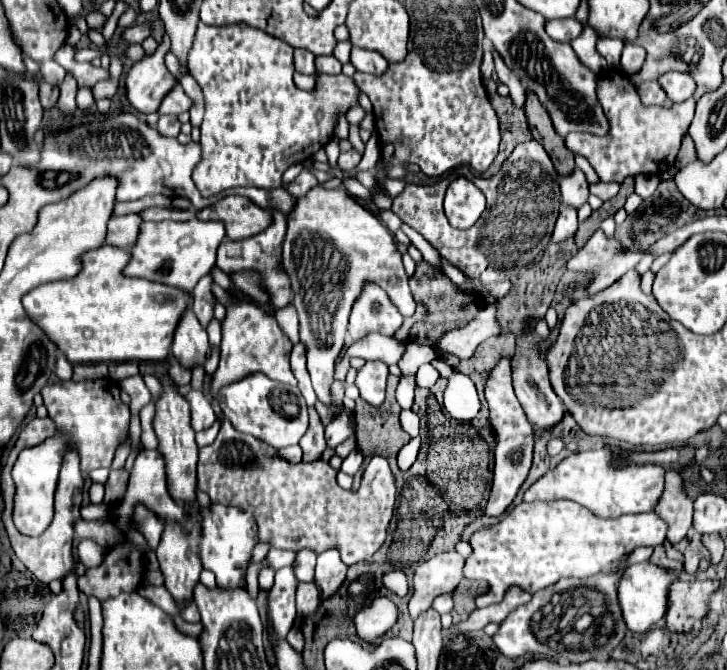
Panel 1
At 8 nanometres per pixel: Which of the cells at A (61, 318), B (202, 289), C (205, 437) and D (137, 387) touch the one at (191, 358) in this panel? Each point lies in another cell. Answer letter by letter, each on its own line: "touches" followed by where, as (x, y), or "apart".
A: touches (174, 330)
B: touches (196, 316)
C: apart
D: apart

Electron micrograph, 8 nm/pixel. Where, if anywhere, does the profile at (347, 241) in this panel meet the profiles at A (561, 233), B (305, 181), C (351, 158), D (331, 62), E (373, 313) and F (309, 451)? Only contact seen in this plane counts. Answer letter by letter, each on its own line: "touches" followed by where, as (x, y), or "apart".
A: apart
B: touches (307, 192)
C: apart
D: apart
E: touches (359, 294)
F: touches (324, 437)

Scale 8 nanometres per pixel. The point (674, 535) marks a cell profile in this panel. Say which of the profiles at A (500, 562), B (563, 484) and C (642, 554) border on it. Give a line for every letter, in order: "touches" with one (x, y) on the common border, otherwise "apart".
A: touches (663, 522)
B: touches (662, 489)
C: apart

